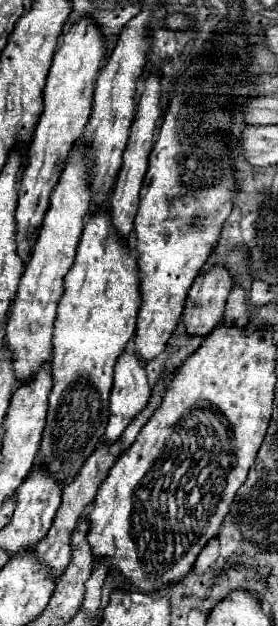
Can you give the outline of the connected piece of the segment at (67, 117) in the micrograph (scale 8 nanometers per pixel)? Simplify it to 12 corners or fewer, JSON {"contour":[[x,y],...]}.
{"contour":[[82,18],[60,38],[16,208],[22,262],[82,138],[106,54]]}

